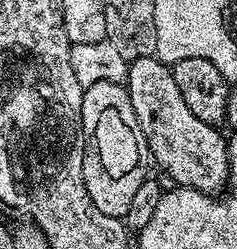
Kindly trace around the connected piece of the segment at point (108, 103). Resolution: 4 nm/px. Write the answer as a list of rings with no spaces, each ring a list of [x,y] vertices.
[[[97,82],[84,88],[83,107],[81,108],[81,140],[85,146],[83,151],[83,183],[87,187],[87,195],[91,195],[91,203],[103,211],[103,215],[124,219],[131,208],[131,198],[135,195],[139,183],[147,180],[145,161],[147,162],[147,146],[141,135],[141,124],[135,115],[135,107],[129,102],[129,91],[124,84],[114,82]]]

